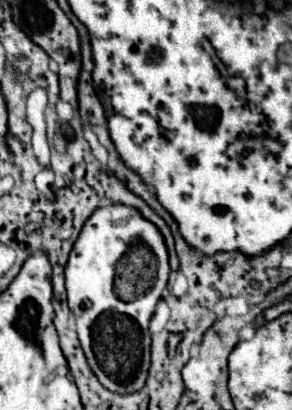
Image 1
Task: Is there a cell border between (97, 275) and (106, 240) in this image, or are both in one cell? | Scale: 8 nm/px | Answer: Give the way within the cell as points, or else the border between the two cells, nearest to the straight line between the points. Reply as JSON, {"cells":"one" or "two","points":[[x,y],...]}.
{"cells":"one","points":[[103,258]]}

